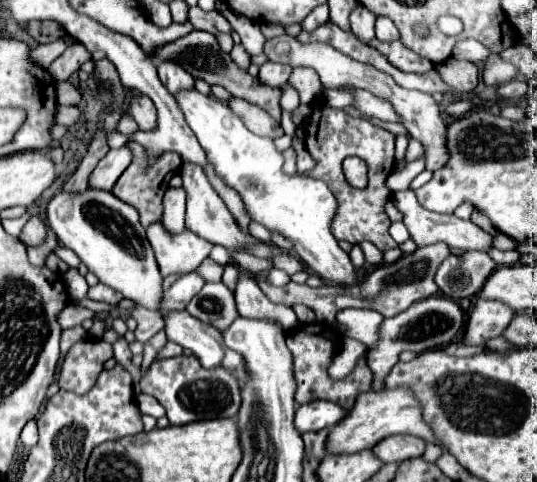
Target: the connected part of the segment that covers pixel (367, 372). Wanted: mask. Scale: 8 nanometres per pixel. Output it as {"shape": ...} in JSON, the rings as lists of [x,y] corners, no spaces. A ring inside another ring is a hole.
{"shape":[[[312,322],[312,324],[298,326],[296,330],[292,330],[288,334],[286,344],[288,344],[288,350],[292,352],[292,358],[294,358],[292,370],[294,370],[294,380],[296,380],[296,402],[298,404],[308,404],[312,400],[330,400],[330,402],[336,402],[342,408],[350,410],[356,402],[356,396],[362,392],[368,392],[372,388],[374,376],[372,376],[372,370],[366,366],[364,356],[360,358],[356,370],[348,378],[344,378],[340,382],[334,382],[328,378],[326,370],[330,366],[332,356],[336,354],[338,346],[340,346],[340,336],[336,334],[336,330],[330,324]]]}

